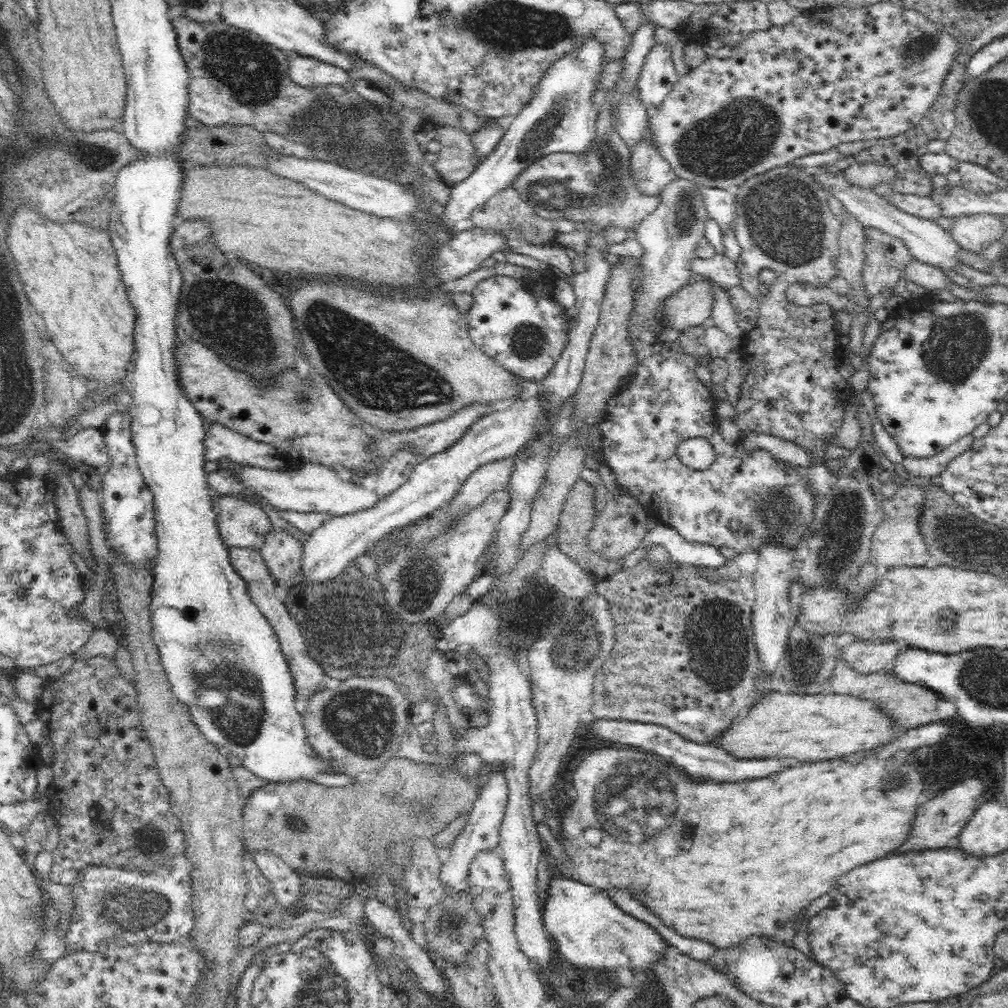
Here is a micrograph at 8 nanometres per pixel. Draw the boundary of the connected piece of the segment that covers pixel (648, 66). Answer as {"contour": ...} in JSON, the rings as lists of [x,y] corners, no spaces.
{"contour":[[[656,43],[648,52],[641,68],[636,86],[639,89],[638,97],[648,105],[648,108],[650,105],[653,105],[657,109],[679,78],[680,76],[678,76],[674,69],[674,61],[672,61],[669,48],[664,43]]]}

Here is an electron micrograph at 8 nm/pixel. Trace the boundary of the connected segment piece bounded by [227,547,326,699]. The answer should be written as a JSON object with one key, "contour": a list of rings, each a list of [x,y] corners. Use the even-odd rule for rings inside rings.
{"contour":[[[227,547],[230,557],[230,562],[234,570],[247,582],[247,591],[250,594],[251,600],[258,606],[261,613],[268,619],[268,622],[275,630],[279,643],[281,644],[282,652],[286,657],[291,670],[296,696],[298,698],[309,698],[318,690],[320,682],[325,678],[322,667],[310,656],[307,651],[303,636],[301,635],[298,623],[292,618],[288,612],[285,603],[280,602],[276,598],[276,582],[272,575],[268,572],[268,567],[262,558],[261,551],[251,549],[250,547]]]}

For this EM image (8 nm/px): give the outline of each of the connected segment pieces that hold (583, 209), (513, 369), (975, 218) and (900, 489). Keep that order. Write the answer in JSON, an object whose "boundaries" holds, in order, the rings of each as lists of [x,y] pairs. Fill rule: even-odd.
{"boundaries":[[[[615,87],[606,92],[599,108],[594,142],[586,154],[558,152],[543,156],[513,180],[513,187],[536,214],[556,222],[566,218],[572,222],[592,221],[604,228],[612,224],[629,232],[660,204],[638,190],[631,174],[631,149],[614,124],[613,108],[620,97],[621,92]]],[[[498,274],[479,282],[472,294],[474,304],[467,313],[472,343],[512,375],[542,382],[568,344],[575,311],[564,308],[553,294],[535,294],[520,280]]],[[[968,213],[953,218],[949,233],[962,250],[979,254],[997,241],[1006,229],[1006,225],[996,215]]],[[[900,483],[896,486],[896,492],[883,500],[884,518],[875,530],[874,538],[871,540],[870,560],[874,564],[886,564],[886,566],[904,566],[912,564],[914,560],[924,560],[922,564],[928,562],[930,553],[928,547],[922,539],[922,534],[918,530],[918,516],[922,512],[924,504],[923,486],[913,486]]]]}

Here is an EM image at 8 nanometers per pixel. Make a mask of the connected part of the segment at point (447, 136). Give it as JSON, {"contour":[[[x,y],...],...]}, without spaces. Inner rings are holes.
{"contour":[[[444,124],[437,128],[436,139],[442,145],[433,168],[442,182],[452,187],[469,177],[469,174],[482,162],[475,151],[472,137],[465,130]]]}

